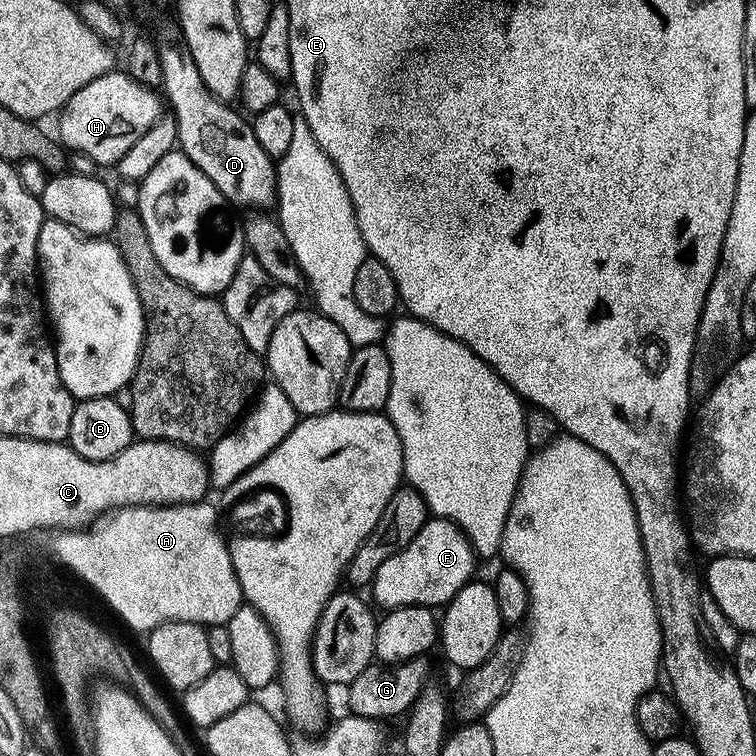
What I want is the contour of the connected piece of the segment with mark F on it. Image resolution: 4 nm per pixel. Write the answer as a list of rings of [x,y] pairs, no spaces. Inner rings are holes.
[[[430,518],[414,534],[414,542],[406,550],[398,550],[394,558],[386,558],[374,574],[370,593],[381,604],[381,609],[405,608],[422,604],[425,606],[447,605],[449,600],[473,579],[478,557],[468,535],[454,522]]]

